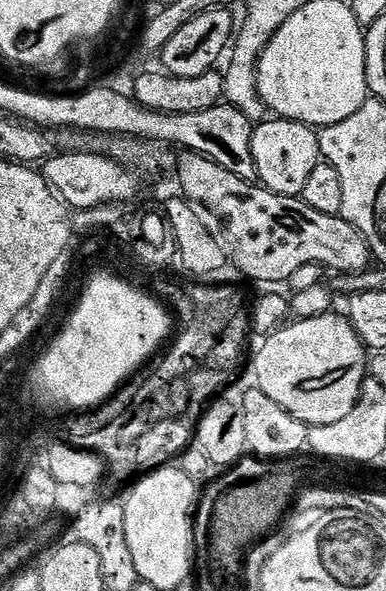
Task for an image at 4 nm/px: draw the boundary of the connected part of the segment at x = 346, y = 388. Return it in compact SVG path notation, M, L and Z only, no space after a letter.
M331 314L320 318L294 320L261 341L262 349L254 356L256 386L272 402L280 402L288 414L308 426L328 426L328 422L340 422L356 406L362 389L362 381L368 376L368 349L356 334L345 315Z

